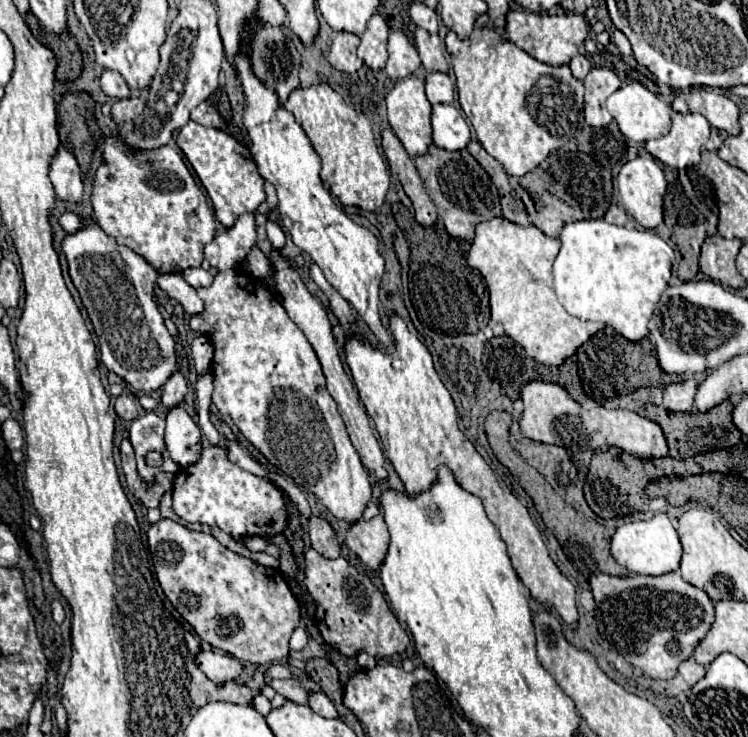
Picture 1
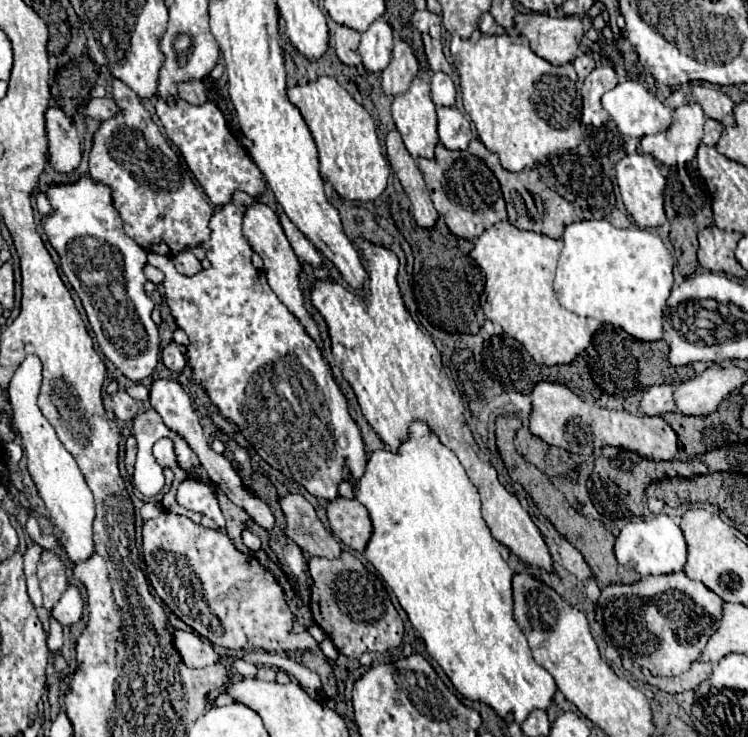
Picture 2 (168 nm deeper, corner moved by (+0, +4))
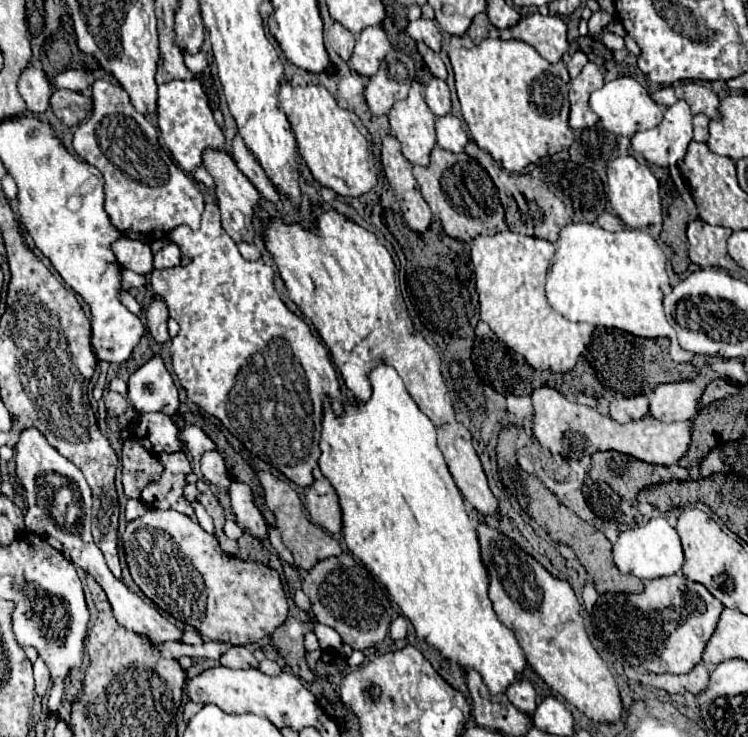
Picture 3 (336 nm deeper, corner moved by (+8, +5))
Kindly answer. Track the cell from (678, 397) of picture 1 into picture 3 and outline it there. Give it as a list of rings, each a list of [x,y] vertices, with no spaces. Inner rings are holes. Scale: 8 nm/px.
[[[648,395],[612,399],[612,403],[610,403],[610,417],[618,423],[626,423],[628,419],[642,419],[648,413],[650,413]]]

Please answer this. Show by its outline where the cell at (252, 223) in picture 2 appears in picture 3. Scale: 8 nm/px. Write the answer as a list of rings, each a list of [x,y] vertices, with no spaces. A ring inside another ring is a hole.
[[[206,151],[204,153],[204,167],[214,177],[216,189],[218,189],[218,207],[222,213],[222,227],[224,231],[236,241],[236,243],[254,243],[256,231],[254,231],[254,213],[260,203],[260,193],[254,189],[254,185],[248,181],[246,175],[236,167],[236,163],[228,157],[226,151]]]

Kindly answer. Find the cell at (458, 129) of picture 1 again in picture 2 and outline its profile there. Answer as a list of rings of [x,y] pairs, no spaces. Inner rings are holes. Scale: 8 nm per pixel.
[[[438,106],[438,134],[448,150],[466,150],[472,138],[470,124],[462,112],[452,106]]]

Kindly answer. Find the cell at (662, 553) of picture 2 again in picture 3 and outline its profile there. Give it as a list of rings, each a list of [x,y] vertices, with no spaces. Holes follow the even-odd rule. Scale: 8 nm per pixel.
[[[644,489],[639,492],[637,497],[638,510],[648,512],[649,518],[656,517],[656,519],[650,519],[646,525],[630,527],[618,535],[618,541],[612,547],[614,563],[622,573],[630,573],[630,575],[636,575],[640,579],[654,579],[654,577],[680,573],[682,563],[684,563],[684,555],[682,555],[682,545],[680,545],[678,533],[674,527],[670,527],[670,523],[664,517],[658,517],[659,514],[665,514],[668,511],[660,511],[652,503],[640,499],[642,491]]]

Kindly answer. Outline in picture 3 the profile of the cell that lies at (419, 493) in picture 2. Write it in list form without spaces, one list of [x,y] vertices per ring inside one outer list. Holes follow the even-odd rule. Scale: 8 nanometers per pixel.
[[[380,365],[370,373],[370,383],[372,383],[372,399],[366,405],[358,405],[358,407],[344,407],[344,415],[342,417],[334,417],[332,411],[328,407],[324,407],[324,417],[322,417],[322,455],[320,455],[320,471],[324,473],[324,477],[334,485],[338,497],[340,497],[340,505],[342,505],[342,513],[344,513],[344,541],[350,549],[350,553],[354,557],[358,557],[364,566],[370,571],[373,577],[384,583],[384,587],[388,589],[392,601],[400,607],[400,611],[404,613],[404,617],[410,619],[410,623],[414,625],[416,637],[424,643],[428,643],[430,647],[434,647],[436,651],[440,651],[444,661],[452,661],[460,667],[466,667],[468,671],[478,671],[482,675],[484,685],[488,687],[490,695],[498,695],[498,693],[506,693],[506,687],[510,687],[512,683],[516,683],[516,679],[524,673],[524,669],[528,667],[526,655],[522,651],[522,647],[518,645],[514,633],[496,617],[496,611],[492,607],[492,601],[488,597],[488,587],[490,587],[490,577],[486,571],[486,565],[482,563],[482,555],[480,555],[480,543],[478,543],[478,533],[474,523],[468,519],[466,513],[466,505],[462,499],[460,489],[456,487],[456,481],[446,465],[446,459],[442,455],[442,451],[438,449],[436,443],[436,427],[432,425],[432,421],[418,409],[418,405],[412,401],[412,397],[408,395],[402,379],[398,377],[398,373],[392,367]]]

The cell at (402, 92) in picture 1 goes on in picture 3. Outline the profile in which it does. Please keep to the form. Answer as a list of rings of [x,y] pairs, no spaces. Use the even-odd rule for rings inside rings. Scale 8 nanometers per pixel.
[[[414,81],[406,99],[394,103],[388,121],[394,137],[402,143],[402,155],[414,165],[428,165],[430,151],[436,145],[436,115],[424,101],[424,85]]]

